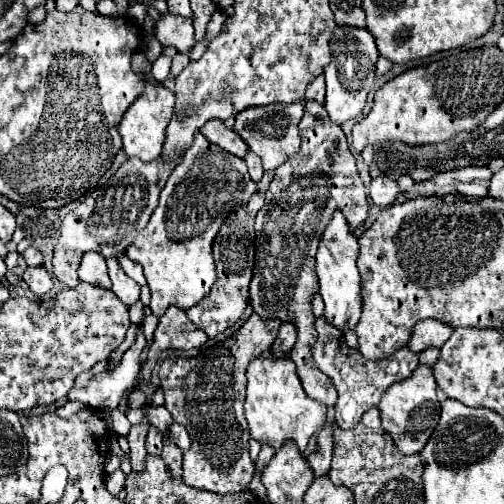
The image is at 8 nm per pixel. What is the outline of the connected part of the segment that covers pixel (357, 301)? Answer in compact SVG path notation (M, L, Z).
M338 210L328 224L326 232L320 238L320 248L316 254L316 274L318 274L318 286L320 296L324 300L324 318L338 330L354 330L356 322L360 318L362 310L362 298L360 298L360 274L356 268L358 258L358 238L354 232L348 230L348 224Z

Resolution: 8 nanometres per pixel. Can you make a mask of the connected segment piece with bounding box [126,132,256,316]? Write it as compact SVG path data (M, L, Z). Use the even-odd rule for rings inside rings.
M196 132L192 146L186 150L182 162L162 188L160 204L148 226L138 234L136 242L126 252L130 260L142 264L144 268L144 276L152 292L150 310L154 316L162 316L168 306L188 310L192 304L208 296L212 284L216 282L212 240L228 214L244 206L254 192L256 184L251 180L246 162L226 154Z

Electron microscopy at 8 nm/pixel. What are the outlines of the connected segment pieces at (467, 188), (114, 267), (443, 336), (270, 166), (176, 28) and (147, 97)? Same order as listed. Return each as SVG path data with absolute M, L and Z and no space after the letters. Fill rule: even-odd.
M476 180L476 182L470 182L470 184L456 184L458 192L460 194L468 194L468 196L488 196L488 182L484 180Z
M106 258L108 264L108 272L110 272L110 280L112 280L112 292L126 304L132 306L134 302L140 300L140 286L136 282L132 282L132 278L128 278L124 274L124 270L118 266L116 258Z
M422 320L414 326L412 336L408 340L408 348L412 352L422 352L430 346L442 346L450 336L452 336L452 328L440 320Z
M302 102L268 104L268 106L260 106L260 108L246 108L246 110L236 114L234 130L244 138L248 148L262 158L264 170L274 170L300 150L298 122L300 122L302 114L304 114L304 104Z
M162 14L154 24L154 36L162 46L176 46L178 52L188 54L194 46L194 28L192 20L176 14Z
M146 82L144 92L140 98L128 108L124 114L118 130L124 140L124 152L128 156L136 156L140 160L154 160L160 156L162 146L164 146L164 134L166 126L172 118L172 108L174 108L174 94L166 90L166 86L154 86L152 82Z

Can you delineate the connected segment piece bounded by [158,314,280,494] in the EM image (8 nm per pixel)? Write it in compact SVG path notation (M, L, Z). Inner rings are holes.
M252 314L226 342L210 346L194 358L168 356L162 360L158 374L166 398L164 406L170 410L174 422L182 424L192 438L192 446L184 452L182 464L182 480L188 486L216 494L248 490L256 474L256 464L248 454L250 434L242 408L246 396L246 366L252 358L270 350L278 328L278 320L264 322Z

